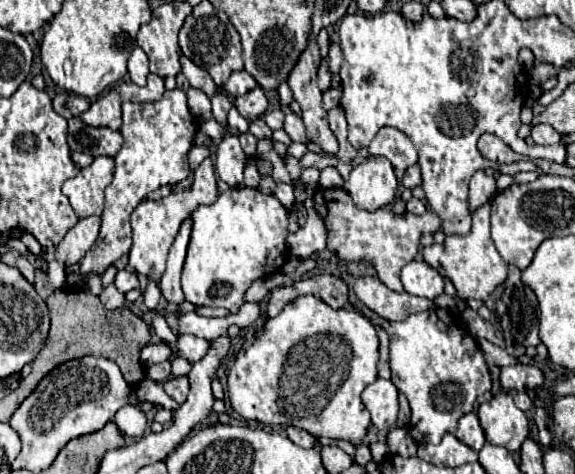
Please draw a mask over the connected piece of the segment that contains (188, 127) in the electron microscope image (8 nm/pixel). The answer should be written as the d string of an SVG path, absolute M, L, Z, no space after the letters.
M180 89L164 91L160 101L154 103L132 103L126 101L122 105L122 135L124 147L114 157L116 171L112 183L106 187L106 205L102 213L102 227L98 243L84 255L80 261L80 273L104 273L114 261L130 251L132 245L132 229L130 215L140 201L146 199L148 193L162 185L176 185L190 175L188 167L188 151L194 141L196 125L192 121L190 109L186 105L186 93Z

